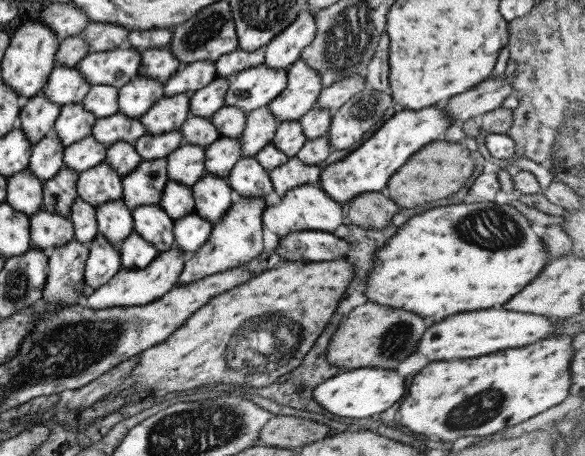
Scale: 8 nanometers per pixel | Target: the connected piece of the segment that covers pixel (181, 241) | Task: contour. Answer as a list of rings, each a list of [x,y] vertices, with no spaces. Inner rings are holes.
[[[195,212],[173,220],[173,223],[173,245],[178,252],[186,256],[194,253],[206,242],[212,229],[212,225]]]

